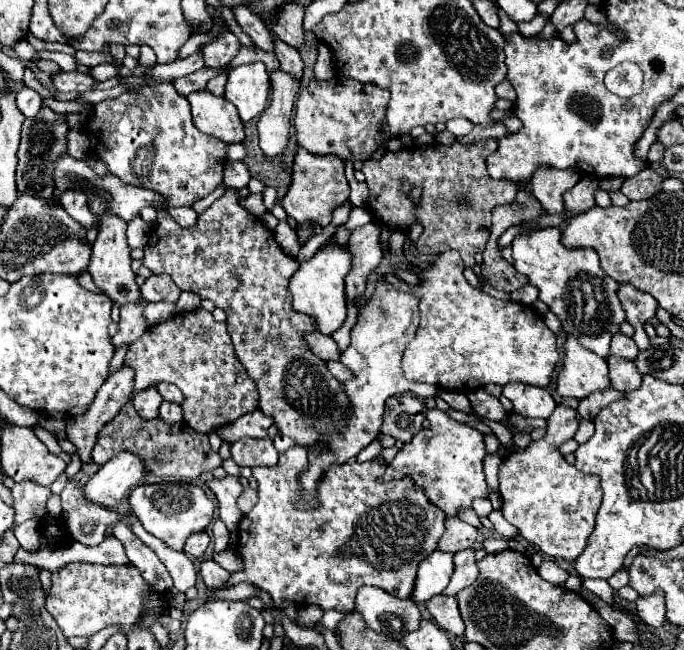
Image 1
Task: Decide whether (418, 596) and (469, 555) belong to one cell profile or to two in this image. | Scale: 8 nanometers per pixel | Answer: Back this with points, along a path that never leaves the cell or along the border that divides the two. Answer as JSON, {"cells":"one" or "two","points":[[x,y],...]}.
{"cells":"two","points":[[443,593],[445,591],[445,588],[449,585],[450,579],[452,578],[454,572],[455,553]]}

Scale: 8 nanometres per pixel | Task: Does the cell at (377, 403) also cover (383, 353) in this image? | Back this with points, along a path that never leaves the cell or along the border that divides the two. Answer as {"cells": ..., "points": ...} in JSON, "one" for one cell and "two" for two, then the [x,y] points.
{"cells":"one","points":[[376,378]]}

